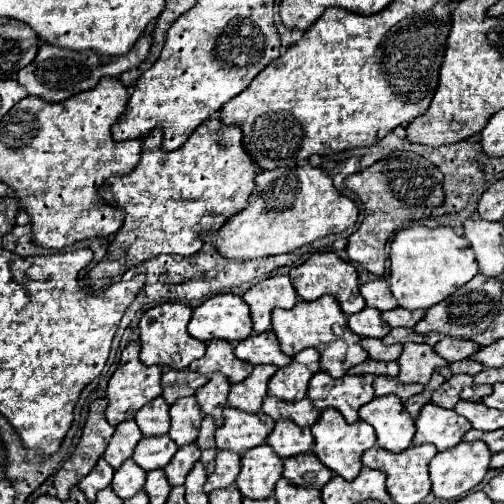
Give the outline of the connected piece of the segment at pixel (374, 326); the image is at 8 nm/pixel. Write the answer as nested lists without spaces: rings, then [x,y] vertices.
[[[363,308],[357,314],[351,314],[347,320],[347,328],[359,336],[369,336],[369,338],[383,338],[389,328],[385,328],[381,320],[381,312],[375,308]]]

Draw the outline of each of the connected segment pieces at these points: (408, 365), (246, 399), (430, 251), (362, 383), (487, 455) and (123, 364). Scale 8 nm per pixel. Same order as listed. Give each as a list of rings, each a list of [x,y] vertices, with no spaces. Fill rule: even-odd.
[[[403,344],[403,354],[399,356],[399,376],[401,384],[427,384],[435,368],[445,366],[447,362],[439,358],[429,344]]]
[[[255,366],[243,382],[231,386],[229,406],[245,412],[259,412],[261,402],[267,396],[267,382],[275,372],[275,366]]]
[[[415,224],[411,228],[399,230],[391,242],[391,270],[389,288],[401,308],[407,310],[427,310],[433,304],[445,300],[457,288],[467,284],[477,272],[477,260],[463,236],[457,236],[453,228],[427,228]]]
[[[317,372],[309,380],[309,390],[307,398],[311,404],[319,410],[325,408],[335,408],[343,414],[343,418],[353,424],[359,420],[357,410],[371,402],[373,396],[373,374],[361,374],[361,376],[341,376],[341,378],[331,378],[325,372]]]
[[[481,440],[461,442],[451,450],[437,452],[433,456],[433,460],[429,462],[429,476],[433,482],[433,494],[437,498],[445,498],[445,500],[457,500],[457,498],[465,496],[471,488],[475,488],[485,478],[485,474],[489,470],[489,460],[491,460],[491,452]]]
[[[129,342],[125,346],[125,350],[121,352],[121,362],[117,366],[117,370],[113,372],[109,384],[107,384],[107,410],[105,416],[109,420],[111,426],[117,426],[119,422],[131,420],[135,416],[135,412],[145,406],[145,402],[151,402],[153,398],[161,396],[161,384],[159,384],[159,376],[161,376],[161,366],[145,366],[139,360],[139,342]]]

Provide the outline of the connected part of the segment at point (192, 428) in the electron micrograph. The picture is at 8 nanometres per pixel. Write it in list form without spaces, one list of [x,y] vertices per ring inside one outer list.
[[[187,396],[177,400],[171,406],[171,430],[169,430],[169,438],[177,444],[177,446],[185,446],[185,444],[193,444],[197,440],[199,434],[199,426],[201,426],[201,412],[199,406],[195,402],[195,396]]]

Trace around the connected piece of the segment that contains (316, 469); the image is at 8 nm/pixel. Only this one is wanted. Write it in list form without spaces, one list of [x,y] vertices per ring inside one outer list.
[[[305,452],[305,454],[297,454],[291,456],[283,462],[285,470],[283,476],[287,480],[291,480],[297,486],[303,488],[315,488],[321,490],[331,478],[333,478],[333,470],[329,470],[327,466],[323,466],[313,452]]]

